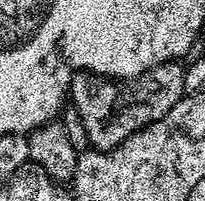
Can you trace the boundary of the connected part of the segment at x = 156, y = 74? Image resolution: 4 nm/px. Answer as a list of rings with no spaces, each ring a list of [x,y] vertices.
[[[180,62],[160,63],[134,79],[107,79],[88,71],[79,71],[69,86],[71,106],[79,109],[83,129],[87,129],[89,146],[95,151],[115,149],[127,137],[159,121],[187,93],[185,71]]]

